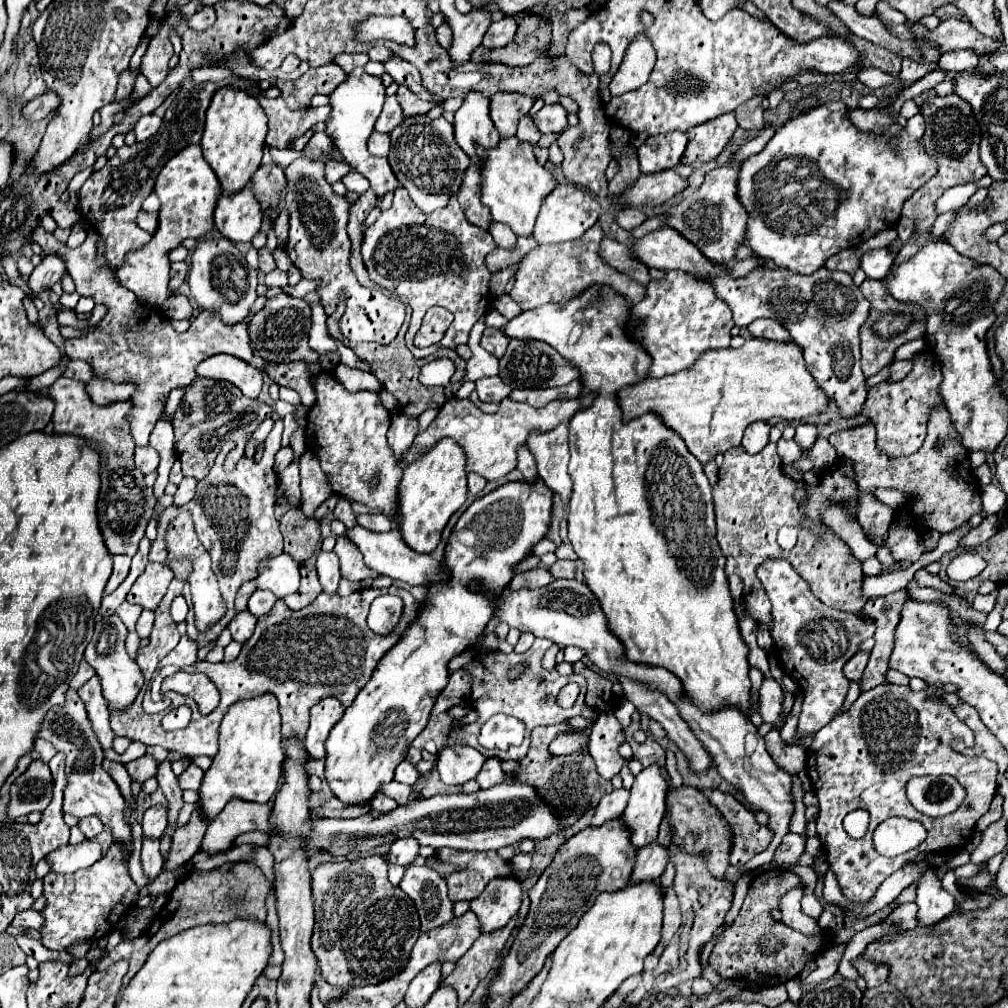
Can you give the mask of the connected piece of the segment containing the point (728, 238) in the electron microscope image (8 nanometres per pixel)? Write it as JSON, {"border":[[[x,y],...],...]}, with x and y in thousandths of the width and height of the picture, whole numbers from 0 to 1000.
{"border":[[[720,162],[708,170],[704,170],[698,178],[698,182],[694,184],[692,189],[688,189],[687,193],[683,193],[677,201],[669,203],[661,213],[665,215],[665,225],[671,227],[673,231],[677,231],[685,241],[688,241],[704,259],[710,259],[710,261],[722,261],[726,255],[728,255],[728,249],[730,245],[738,239],[738,229],[740,229],[740,219],[742,219],[742,213],[738,211],[738,203],[734,203],[734,197],[730,195],[730,176],[734,172],[734,162]]]}

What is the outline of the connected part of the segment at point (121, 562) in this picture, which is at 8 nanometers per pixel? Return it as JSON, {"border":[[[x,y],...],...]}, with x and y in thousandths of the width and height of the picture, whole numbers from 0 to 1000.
{"border":[[[113,551],[113,566],[107,574],[107,580],[105,580],[105,590],[111,588],[127,570],[127,564],[129,564],[129,553],[123,553],[123,551]]]}

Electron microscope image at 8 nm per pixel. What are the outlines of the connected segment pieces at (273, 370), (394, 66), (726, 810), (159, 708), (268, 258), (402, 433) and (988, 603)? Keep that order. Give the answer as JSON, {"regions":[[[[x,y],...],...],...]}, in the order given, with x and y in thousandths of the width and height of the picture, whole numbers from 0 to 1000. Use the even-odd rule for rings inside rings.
{"regions":[[[[292,358],[292,360],[272,360],[264,366],[264,370],[276,380],[290,384],[298,390],[298,396],[304,404],[310,404],[313,398],[313,386],[308,378],[303,358]]],[[[395,55],[387,57],[383,63],[383,72],[389,74],[389,78],[395,82],[395,84],[403,84],[407,90],[411,90],[413,94],[421,96],[421,100],[429,100],[433,94],[431,92],[425,92],[425,88],[421,88],[421,84],[417,84],[417,72],[411,64],[407,64],[405,61],[397,59]]],[[[702,783],[696,787],[706,795],[706,799],[714,803],[714,807],[726,818],[726,826],[728,826],[728,838],[726,838],[726,848],[724,848],[726,858],[736,860],[748,848],[756,846],[762,840],[764,830],[766,830],[764,824],[752,818],[748,813],[748,807],[742,805],[734,795],[730,795],[726,789],[720,789],[712,783]]],[[[149,684],[146,685],[142,693],[142,703],[149,708],[162,706],[170,700],[170,695],[167,692],[163,692],[158,696],[152,696],[149,692]]],[[[260,245],[260,247],[256,249],[256,253],[258,253],[258,269],[260,269],[260,271],[266,271],[266,269],[270,269],[270,267],[274,265],[270,251],[266,251],[264,245]]],[[[399,410],[389,412],[389,420],[387,420],[387,428],[385,428],[385,443],[389,445],[395,459],[397,459],[397,453],[401,453],[401,449],[405,449],[413,430],[415,430],[413,416],[407,416]]],[[[968,588],[966,596],[964,596],[964,602],[970,606],[976,606],[976,608],[982,608],[986,600],[988,600],[988,588],[982,588],[982,590]]]]}

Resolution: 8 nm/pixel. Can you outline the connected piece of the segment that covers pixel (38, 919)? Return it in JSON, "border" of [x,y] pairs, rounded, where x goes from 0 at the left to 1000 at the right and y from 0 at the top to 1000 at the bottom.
{"border":[[[24,904],[24,906],[18,906],[12,912],[10,920],[32,920],[32,922],[40,922],[42,916],[44,916],[44,912],[42,912],[42,908],[38,904]]]}

